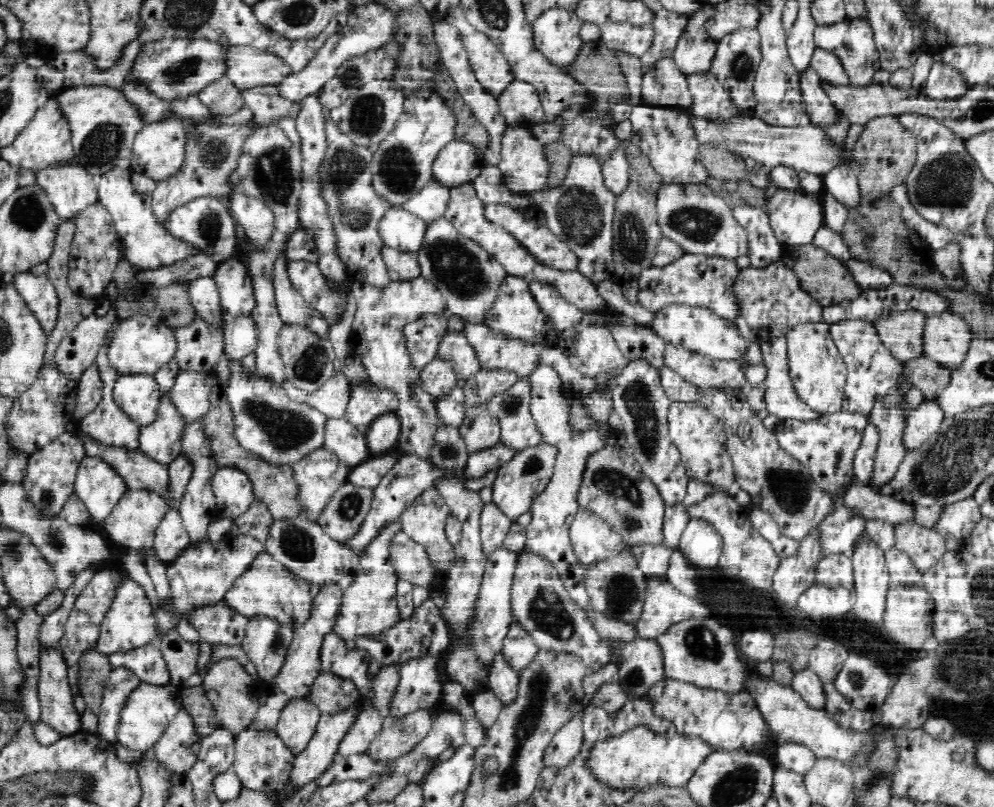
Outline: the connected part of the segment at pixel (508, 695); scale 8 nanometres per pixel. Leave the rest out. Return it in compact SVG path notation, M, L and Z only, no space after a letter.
M494 656L494 668L490 674L489 688L503 706L512 706L518 700L519 678L501 657Z

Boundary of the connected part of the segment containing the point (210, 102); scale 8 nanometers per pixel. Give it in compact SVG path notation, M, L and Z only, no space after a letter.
M226 75L199 92L198 100L215 115L232 116L232 114L238 114L246 106L241 90Z

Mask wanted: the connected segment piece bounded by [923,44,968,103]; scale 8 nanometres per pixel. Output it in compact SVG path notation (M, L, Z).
M935 44L928 45L934 57L934 63L924 88L924 99L930 103L948 103L961 100L968 94L963 80L954 70L946 68L940 62L940 50Z

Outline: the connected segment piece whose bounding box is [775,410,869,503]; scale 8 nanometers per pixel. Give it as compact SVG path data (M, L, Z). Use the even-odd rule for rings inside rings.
M842 410L838 414L823 415L820 420L812 420L812 422L796 419L780 420L775 434L781 450L788 452L809 468L813 481L824 487L839 503L837 490L854 477L853 456L858 450L862 440L862 430L868 421L868 418L848 414Z

